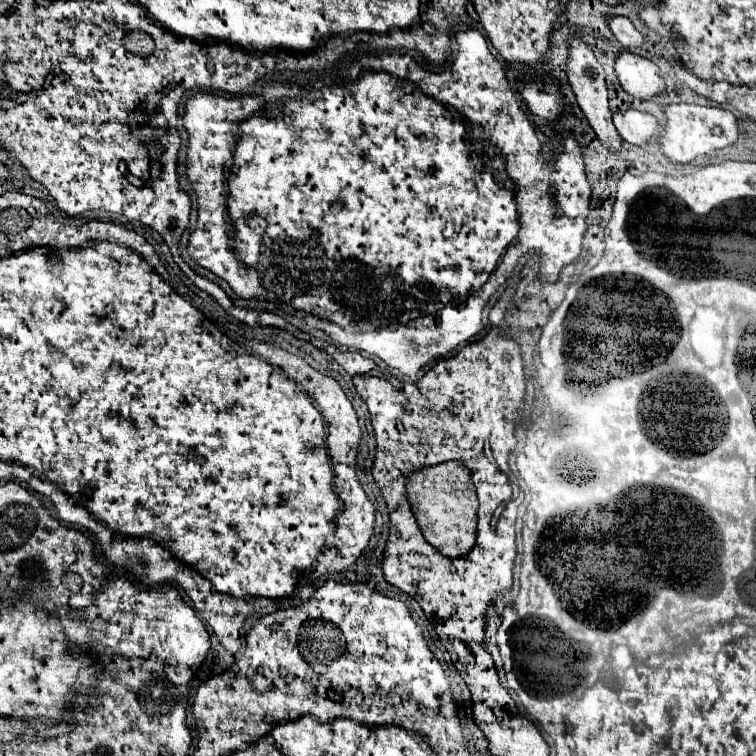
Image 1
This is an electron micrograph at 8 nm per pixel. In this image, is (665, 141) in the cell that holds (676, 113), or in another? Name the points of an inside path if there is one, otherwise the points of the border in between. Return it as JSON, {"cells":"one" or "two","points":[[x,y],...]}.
{"cells":"one","points":[[674,127]]}

